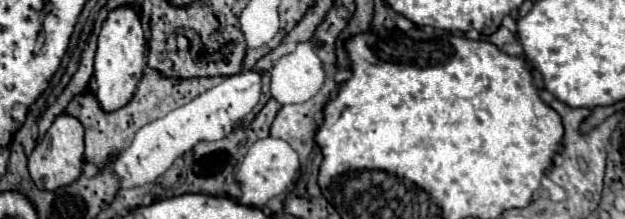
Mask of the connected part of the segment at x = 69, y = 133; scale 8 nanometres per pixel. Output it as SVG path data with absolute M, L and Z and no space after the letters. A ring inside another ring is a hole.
M59 114L47 134L35 144L33 152L29 154L29 172L35 180L37 188L41 190L57 190L61 186L67 186L75 182L81 174L83 166L83 126L77 118L65 114Z

